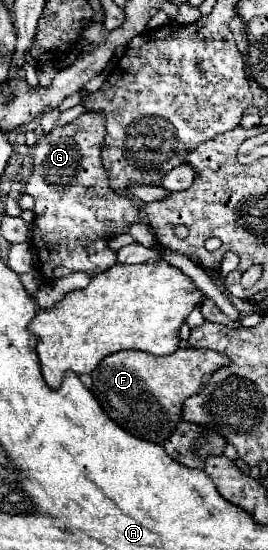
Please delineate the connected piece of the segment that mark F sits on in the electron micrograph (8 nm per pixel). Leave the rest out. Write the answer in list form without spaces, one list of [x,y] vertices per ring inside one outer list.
[[[178,348],[170,356],[154,356],[138,350],[120,350],[106,356],[92,372],[92,394],[102,410],[136,438],[164,444],[182,420],[184,400],[198,394],[214,370],[230,364],[224,354],[204,348]]]

